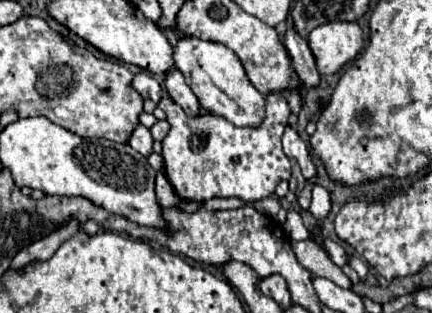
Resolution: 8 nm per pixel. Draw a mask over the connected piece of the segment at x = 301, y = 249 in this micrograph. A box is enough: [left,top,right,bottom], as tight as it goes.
[291,241,351,289]

